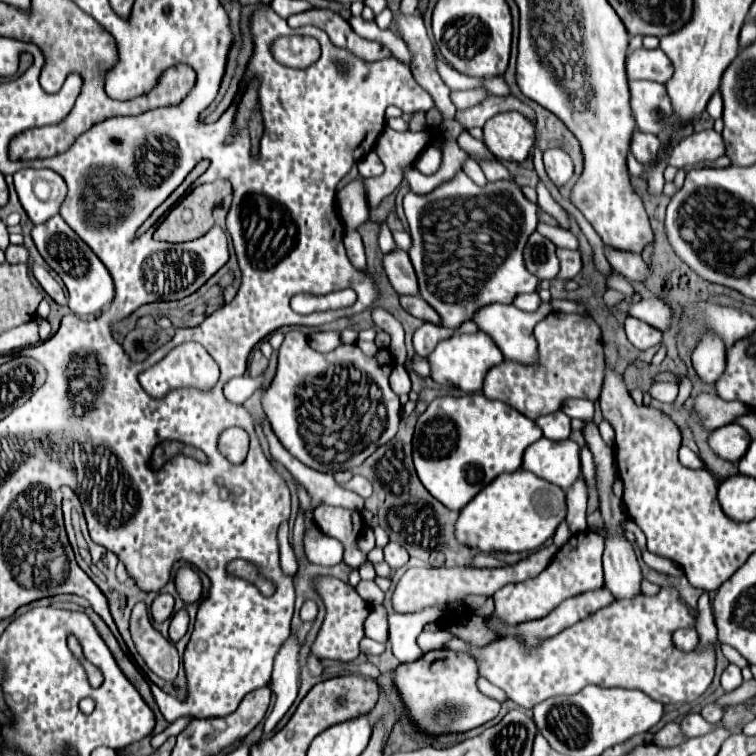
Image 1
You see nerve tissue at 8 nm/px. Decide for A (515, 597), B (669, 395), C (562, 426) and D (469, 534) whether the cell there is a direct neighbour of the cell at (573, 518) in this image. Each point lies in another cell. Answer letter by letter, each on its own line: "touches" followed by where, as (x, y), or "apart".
A: touches (580, 531)
B: apart
C: apart
D: touches (565, 504)

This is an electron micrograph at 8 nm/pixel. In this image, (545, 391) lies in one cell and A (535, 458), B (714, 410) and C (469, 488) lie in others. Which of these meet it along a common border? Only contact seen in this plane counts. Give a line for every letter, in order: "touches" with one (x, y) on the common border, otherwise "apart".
A: apart
B: apart
C: touches (509, 405)

